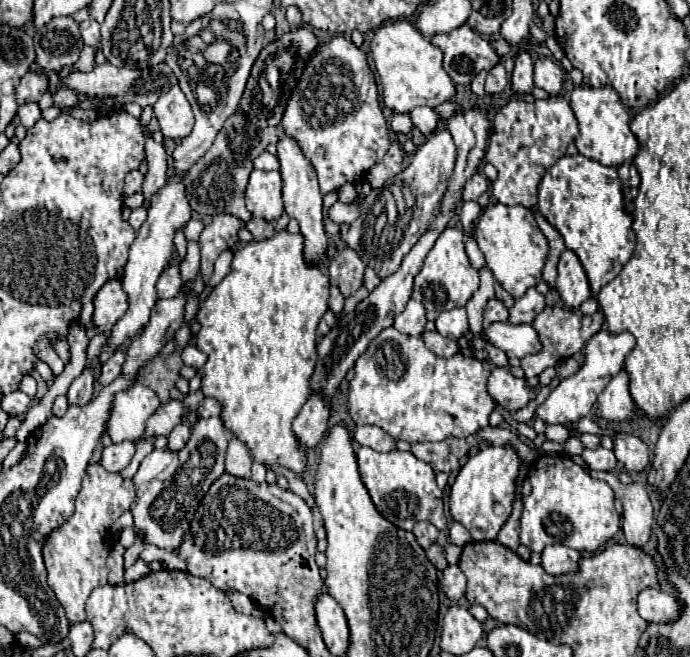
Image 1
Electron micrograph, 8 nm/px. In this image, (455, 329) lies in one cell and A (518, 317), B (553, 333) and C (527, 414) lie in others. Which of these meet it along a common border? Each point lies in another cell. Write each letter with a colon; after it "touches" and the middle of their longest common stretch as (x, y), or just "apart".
A: apart
B: apart
C: apart

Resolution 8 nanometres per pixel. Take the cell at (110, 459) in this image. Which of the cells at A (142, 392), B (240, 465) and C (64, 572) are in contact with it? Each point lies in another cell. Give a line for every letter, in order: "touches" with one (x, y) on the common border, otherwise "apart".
A: touches (125, 440)
B: apart
C: touches (106, 469)

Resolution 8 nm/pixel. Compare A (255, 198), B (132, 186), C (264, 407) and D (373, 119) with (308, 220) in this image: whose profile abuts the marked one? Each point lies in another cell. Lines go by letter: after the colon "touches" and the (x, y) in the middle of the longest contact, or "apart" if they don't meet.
A: touches (281, 191)
B: apart
C: touches (303, 252)
D: touches (307, 161)

